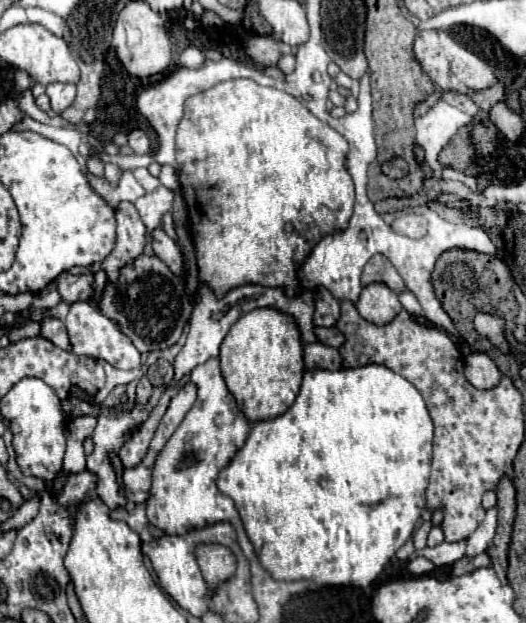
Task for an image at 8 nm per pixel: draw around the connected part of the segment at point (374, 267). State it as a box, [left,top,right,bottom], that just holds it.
[362,254,404,292]

